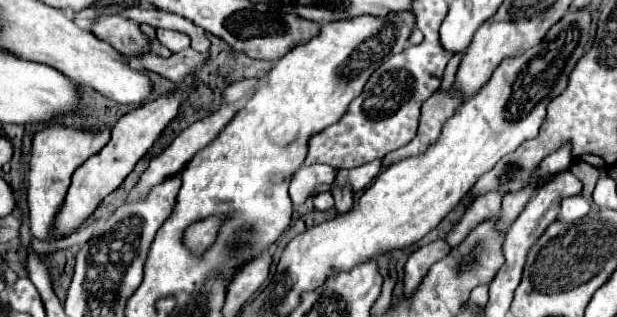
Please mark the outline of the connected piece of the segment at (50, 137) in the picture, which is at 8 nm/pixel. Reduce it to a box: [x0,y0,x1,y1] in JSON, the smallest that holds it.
[28,125,110,241]

